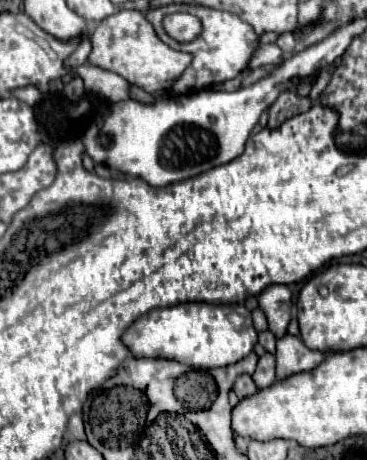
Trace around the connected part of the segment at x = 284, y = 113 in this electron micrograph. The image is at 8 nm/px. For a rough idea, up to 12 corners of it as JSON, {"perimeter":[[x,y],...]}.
{"perimeter":[[285,90],[269,108],[269,128],[311,108],[309,98]]}

